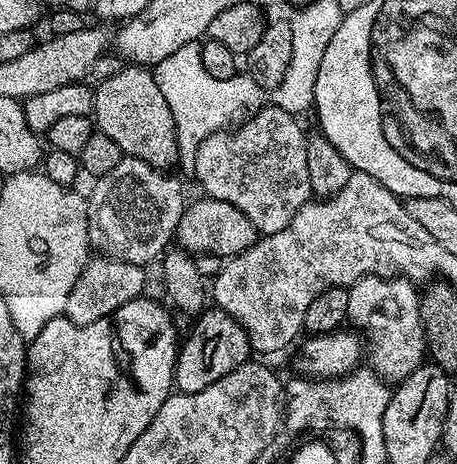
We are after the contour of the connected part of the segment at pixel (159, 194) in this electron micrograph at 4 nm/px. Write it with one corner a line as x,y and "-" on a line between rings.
123,157
110,173
93,180
94,188
88,191
88,237
90,246
99,256
129,263
150,265
171,246
178,234
180,217
184,210
182,187
165,170
148,165
139,159

